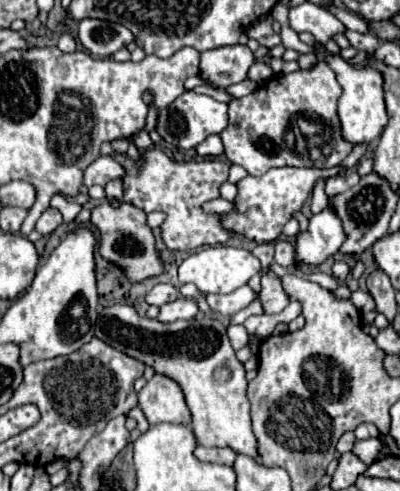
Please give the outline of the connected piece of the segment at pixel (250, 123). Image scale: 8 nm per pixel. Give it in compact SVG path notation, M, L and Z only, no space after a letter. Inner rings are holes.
M317 62L309 70L297 70L291 74L277 74L265 84L261 84L249 96L229 102L229 126L221 132L221 140L225 146L225 156L229 162L243 166L251 176L261 176L273 166L315 166L315 168L331 168L345 160L345 156L353 150L353 144L347 142L341 134L341 122L337 116L337 100L341 96L341 84L337 82L337 74L331 70L327 62ZM297 114L319 116L333 128L333 148L323 160L313 160L297 154L285 142L285 132L289 130L293 118Z

